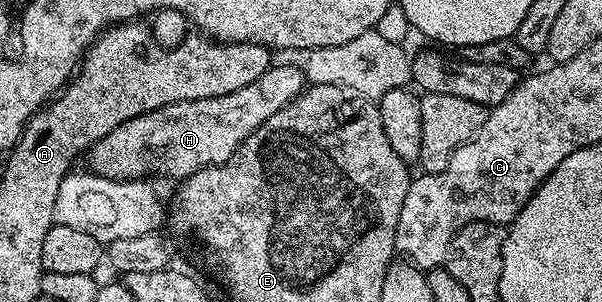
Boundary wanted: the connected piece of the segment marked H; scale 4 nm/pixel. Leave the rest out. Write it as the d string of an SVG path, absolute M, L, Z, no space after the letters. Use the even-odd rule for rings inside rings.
M276 63L268 72L261 74L257 82L249 82L249 86L243 87L242 90L233 90L233 94L221 94L221 98L177 102L121 122L117 130L109 130L105 138L101 138L91 147L85 160L91 163L88 164L90 171L110 180L170 178L172 181L182 182L192 176L198 168L207 168L210 164L224 164L266 120L273 118L277 110L293 102L303 91L304 69L299 66L294 68L291 64Z

